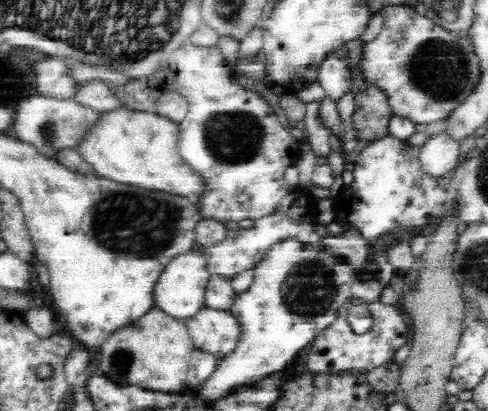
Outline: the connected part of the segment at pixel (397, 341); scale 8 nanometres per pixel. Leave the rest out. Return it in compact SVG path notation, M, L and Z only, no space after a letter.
M352 296L337 310L337 317L334 322L318 333L316 338L313 338L313 345L306 362L310 373L339 376L339 378L362 376L369 370L391 363L396 351L408 342L410 339L409 328L404 323L402 314L393 305L384 304L382 301L366 303L366 307L372 313L374 324L366 334L356 336L350 328L347 310L350 306L359 305L361 302L359 298Z

